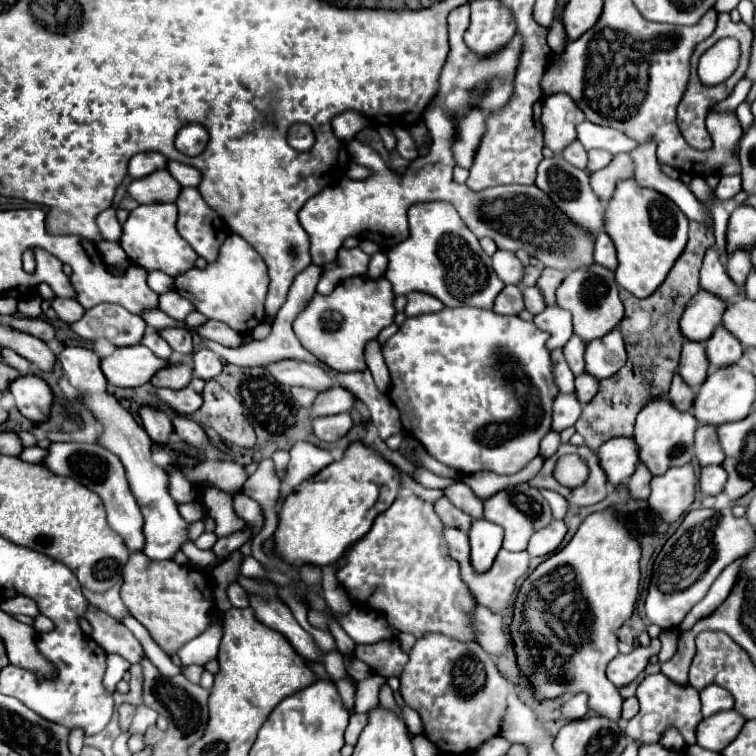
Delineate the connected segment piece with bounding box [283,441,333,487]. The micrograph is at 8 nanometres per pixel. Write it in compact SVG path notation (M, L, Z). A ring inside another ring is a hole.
M299 441L291 449L291 461L289 461L287 477L283 479L283 483L287 483L289 487L297 487L303 479L317 475L321 469L325 469L331 463L333 463L333 457L329 451L319 449L311 443Z

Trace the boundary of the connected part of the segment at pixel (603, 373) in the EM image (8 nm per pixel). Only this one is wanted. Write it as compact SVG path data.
M613 329L601 339L595 339L587 345L585 351L585 371L593 373L593 377L607 379L617 373L627 361L625 343L619 329Z

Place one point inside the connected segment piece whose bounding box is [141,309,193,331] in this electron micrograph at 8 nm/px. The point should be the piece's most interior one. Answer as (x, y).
(157, 319)

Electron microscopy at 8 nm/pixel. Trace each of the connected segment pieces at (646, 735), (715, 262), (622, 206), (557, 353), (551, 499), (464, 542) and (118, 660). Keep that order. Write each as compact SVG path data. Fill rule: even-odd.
M663 673L647 675L639 683L635 697L641 703L641 711L625 727L625 735L627 735L629 741L639 741L639 745L643 745L643 743L657 743L661 733L669 725L673 725L673 727L677 727L681 731L681 735L683 735L687 745L695 743L697 725L701 723L701 711L699 711L699 693L691 685L679 687L673 681L669 681Z
M709 249L705 259L703 259L703 267L701 267L701 275L699 275L699 285L703 291L713 293L717 297L721 297L727 303L733 303L735 299L745 297L745 291L741 287L737 287L729 275L725 273L721 261L719 261L719 253L715 249Z
M625 179L617 181L617 189L605 209L605 233L609 233L617 249L619 265L615 269L615 281L635 297L643 299L649 297L665 281L675 259L681 255L687 243L687 217L665 195L657 193L655 189L641 189L635 179Z
M555 349L551 353L551 361L553 361L553 381L559 387L559 393L573 393L573 389L575 389L573 379L575 377L573 377L571 369L567 367L561 349Z
M543 489L541 495L547 499L547 503L549 503L551 511L553 511L553 517L555 517L555 519L563 519L565 513L567 513L569 503L567 503L559 493L555 493L555 491L545 491L545 489Z
M445 527L445 529L443 529L443 537L445 537L445 543L447 543L447 545L449 545L449 541L461 543L459 549L457 549L457 557L461 559L461 563L459 563L459 565L461 565L461 579L463 579L465 585L471 589L471 593L475 595L475 599L477 599L481 605L489 607L491 611L503 611L503 609L511 607L513 601L515 601L515 597L517 597L517 589L519 589L517 581L525 575L525 571L527 571L527 567L529 567L529 553L527 553L527 551L509 553L509 551L501 549L499 555L497 555L497 559L495 559L495 563L493 563L493 567L491 567L491 571L487 571L487 573L483 573L483 575L477 575L477 573L473 573L473 569L471 569L471 565L469 565L469 539L467 539L467 533L461 531L461 529Z
M109 653L107 655L107 675L105 675L105 689L107 691L115 691L115 685L123 679L123 675L129 671L131 663L125 661L121 655L117 653Z

